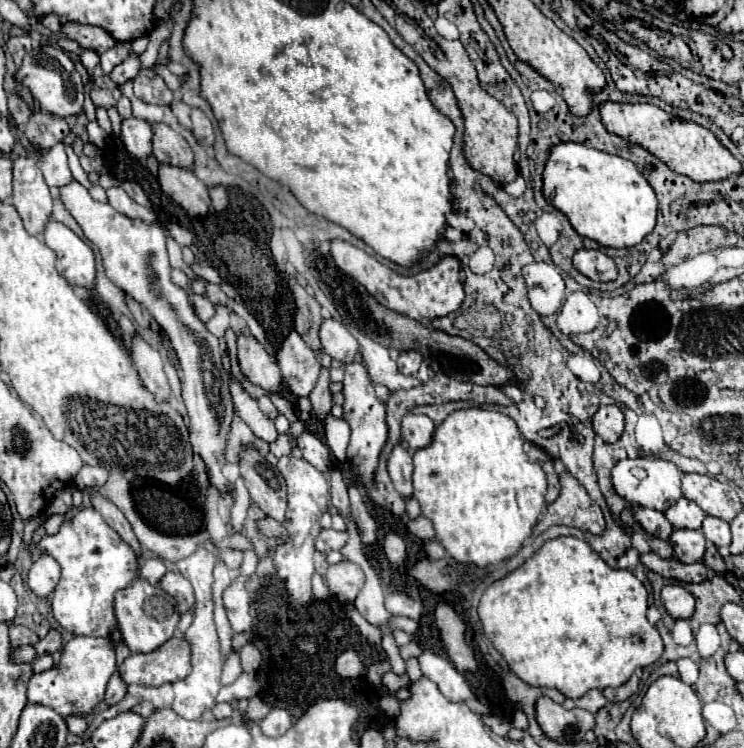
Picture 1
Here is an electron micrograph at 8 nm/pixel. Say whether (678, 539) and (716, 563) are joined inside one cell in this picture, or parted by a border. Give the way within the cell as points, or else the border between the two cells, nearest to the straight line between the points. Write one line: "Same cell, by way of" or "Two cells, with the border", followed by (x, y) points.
Two cells, with the border (702, 562), (708, 543)

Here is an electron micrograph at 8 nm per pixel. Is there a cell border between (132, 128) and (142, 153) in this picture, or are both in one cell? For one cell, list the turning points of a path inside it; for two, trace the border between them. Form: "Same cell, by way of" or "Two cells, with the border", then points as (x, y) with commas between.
Same cell, by way of (139, 140)

